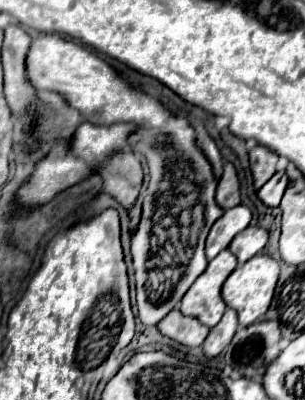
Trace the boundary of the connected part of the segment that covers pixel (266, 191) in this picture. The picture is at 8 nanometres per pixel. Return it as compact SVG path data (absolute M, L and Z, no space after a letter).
M278 171L260 191L258 191L258 199L266 205L266 207L278 207L280 199L286 191L288 185L288 177L284 171Z

